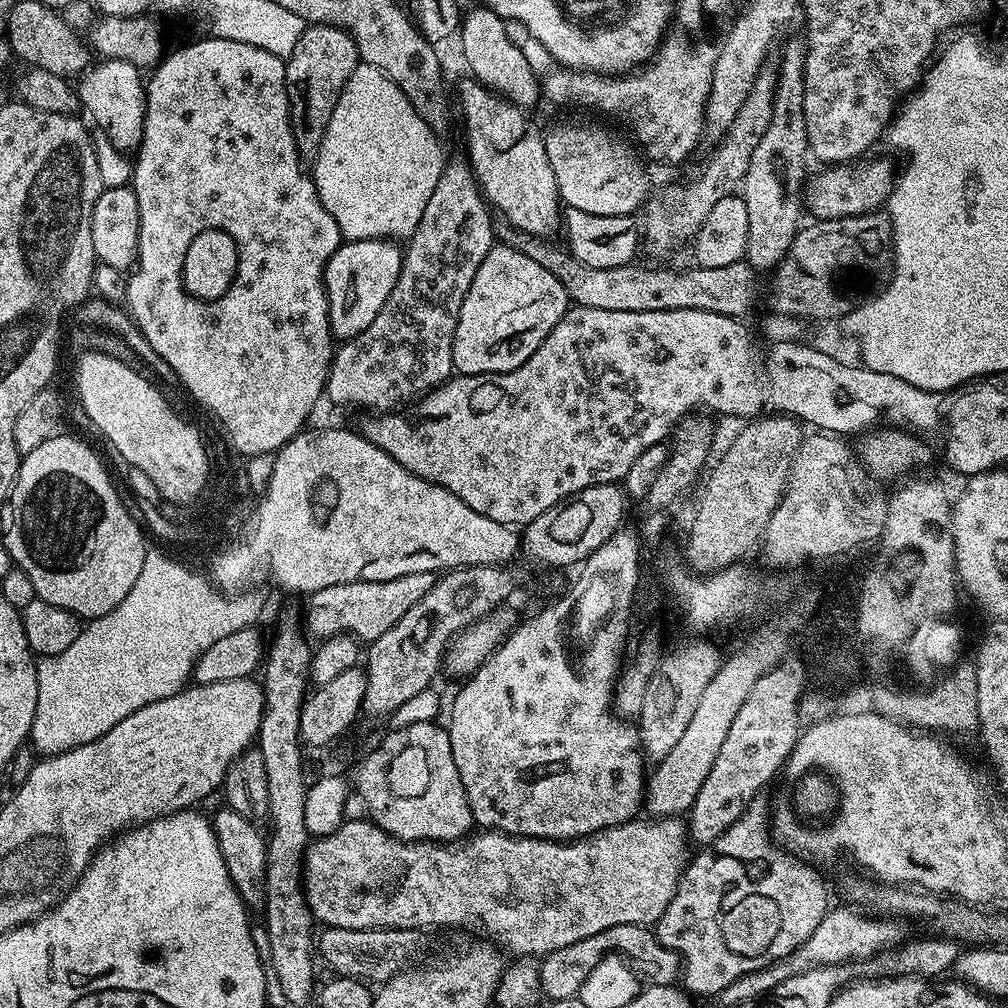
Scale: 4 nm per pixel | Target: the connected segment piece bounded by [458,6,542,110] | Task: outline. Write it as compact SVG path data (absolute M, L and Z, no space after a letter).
M483 6L472 8L469 12L467 9L458 29L460 48L464 51L464 60L468 63L469 70L472 71L469 73L480 84L485 84L491 92L504 96L519 108L532 110L536 103L541 103L542 80L539 75L536 77L536 72L528 61L528 52L510 42L504 21L497 12Z

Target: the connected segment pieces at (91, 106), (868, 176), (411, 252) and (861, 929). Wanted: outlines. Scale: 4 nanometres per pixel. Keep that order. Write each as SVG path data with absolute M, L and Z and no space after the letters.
M104 58L99 62L93 63L79 77L80 102L86 112L88 108L89 114L92 115L91 123L100 127L99 131L108 136L110 142L114 142L117 150L128 154L139 149L140 139L144 137L144 115L148 101L146 84L142 79L141 69L135 64L111 58Z
M867 160L828 166L825 172L818 173L813 180L811 177L810 183L803 189L802 200L807 211L809 208L816 215L813 217L817 221L841 220L843 216L861 216L863 212L874 212L891 197L892 185L898 176L897 169L892 169L888 160Z
M460 158L460 160L449 159L438 178L438 186L434 186L434 194L430 194L430 202L426 202L426 210L422 210L422 218L418 222L418 226L412 231L411 236L407 237L406 247L403 249L402 270L398 274L398 282L394 286L394 290L390 290L390 298L386 298L386 306L382 306L378 318L374 318L374 322L370 322L370 326L366 326L366 330L362 330L362 334L343 341L335 349L332 366L328 369L326 400L332 404L337 404L340 408L372 408L368 410L376 414L383 414L399 409L401 406L411 405L417 398L423 397L424 393L432 391L433 388L449 379L454 372L452 347L454 346L454 330L458 326L462 302L474 282L474 274L478 274L478 266L482 266L482 258L486 258L486 254L493 246L494 216L481 193L480 185L476 182L476 173L472 171L472 165L464 158Z
M852 906L847 907L833 907L829 910L818 924L818 930L814 930L814 934L806 938L806 942L802 942L802 946L798 946L798 950L794 950L786 958L762 970L754 970L738 978L730 986L726 986L718 997L719 1003L748 1004L751 1000L766 995L767 992L769 995L779 984L786 982L786 978L794 974L802 974L806 970L814 970L827 964L863 962L869 960L871 956L877 956L880 952L886 952L905 943L904 928L900 925L903 923L899 919L881 918L879 915L869 914Z

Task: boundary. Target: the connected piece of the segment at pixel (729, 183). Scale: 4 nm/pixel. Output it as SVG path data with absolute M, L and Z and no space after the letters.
M766 66L754 78L754 86L750 94L746 94L746 102L742 102L742 110L730 122L730 126L719 137L712 157L704 164L697 180L692 180L683 188L680 184L668 184L660 193L649 195L643 205L642 216L642 252L643 255L653 256L653 261L664 262L668 255L679 244L691 241L696 231L706 222L706 214L718 203L718 198L733 195L743 185L746 170L750 170L750 158L766 134L766 126L770 126L770 118L774 114L774 98L776 97L776 78L778 72L775 67Z

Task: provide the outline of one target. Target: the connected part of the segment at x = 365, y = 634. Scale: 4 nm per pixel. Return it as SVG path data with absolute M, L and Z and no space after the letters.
M423 572L422 574L406 574L402 578L394 578L386 582L350 582L349 584L339 584L338 586L326 586L326 590L318 590L307 597L308 618L306 614L306 632L309 637L317 636L317 641L323 642L332 636L350 635L360 642L371 642L382 638L390 626L396 622L412 606L424 597L431 590L434 583L433 573Z

